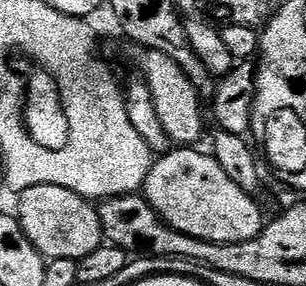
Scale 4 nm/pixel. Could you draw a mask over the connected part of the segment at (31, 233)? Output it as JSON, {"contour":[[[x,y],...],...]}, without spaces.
{"contour":[[[33,185],[18,196],[17,218],[25,237],[44,260],[78,259],[86,261],[101,244],[99,212],[88,200],[57,185]]]}

